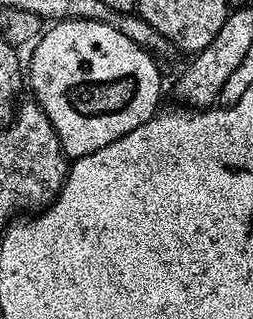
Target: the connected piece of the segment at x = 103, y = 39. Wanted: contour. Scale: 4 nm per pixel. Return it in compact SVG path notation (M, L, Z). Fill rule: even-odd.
M64 19L47 26L33 47L30 63L28 59L28 87L34 90L33 98L44 109L48 121L52 121L52 129L56 129L62 142L62 151L71 160L104 149L104 145L124 137L124 133L132 133L136 125L144 125L144 121L159 110L158 102L162 99L159 60L146 48L136 45L136 41L124 37L114 24L91 19Z

